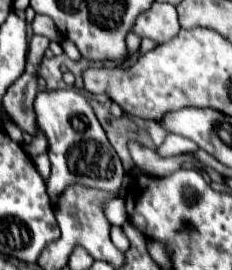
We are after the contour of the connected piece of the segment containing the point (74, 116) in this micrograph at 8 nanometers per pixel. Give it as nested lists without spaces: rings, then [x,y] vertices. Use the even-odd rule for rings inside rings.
[[[40,92],[34,102],[40,128],[48,138],[48,158],[52,162],[52,174],[46,180],[46,192],[50,196],[50,204],[54,206],[60,194],[70,184],[82,184],[88,188],[106,190],[110,194],[118,194],[122,188],[122,162],[106,138],[102,124],[98,122],[92,106],[86,96],[78,92]],[[84,142],[84,148],[78,144]]]

